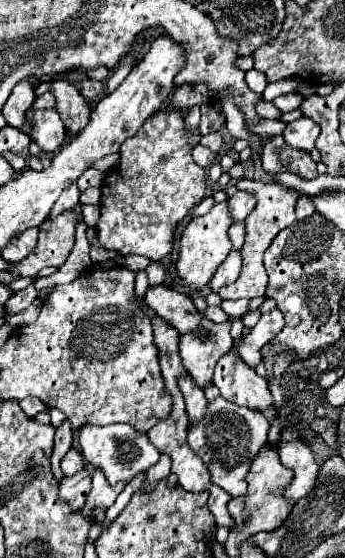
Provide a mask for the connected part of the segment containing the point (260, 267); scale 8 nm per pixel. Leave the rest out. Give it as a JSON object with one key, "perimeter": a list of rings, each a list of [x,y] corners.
{"perimeter":[[[241,177],[237,181],[237,189],[253,191],[253,195],[257,197],[257,205],[249,213],[249,217],[245,219],[247,235],[245,235],[245,245],[241,249],[241,255],[243,255],[241,275],[233,285],[225,285],[223,289],[217,291],[217,295],[221,299],[243,299],[243,297],[253,299],[253,297],[263,297],[265,295],[268,284],[268,276],[263,264],[265,249],[271,245],[271,241],[275,239],[275,235],[279,231],[283,231],[285,227],[295,223],[295,203],[299,199],[299,193],[295,189],[289,189],[289,187],[285,187],[281,183],[275,183],[275,181],[263,183],[263,181],[249,181],[245,177]]]}

